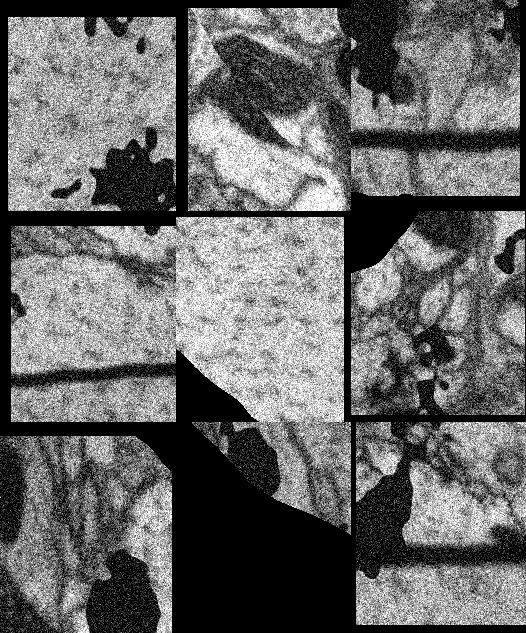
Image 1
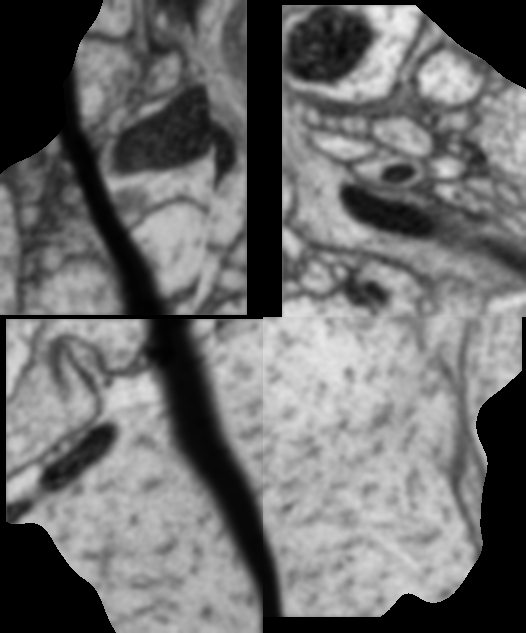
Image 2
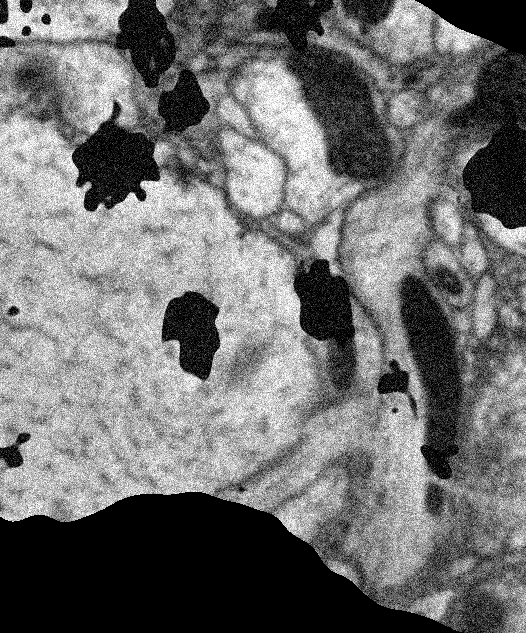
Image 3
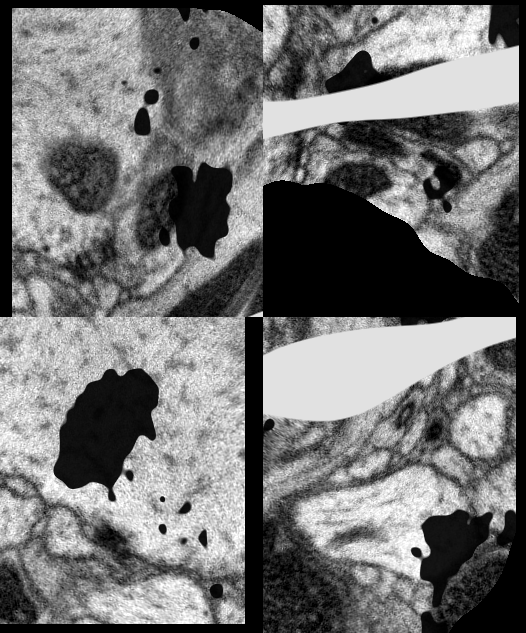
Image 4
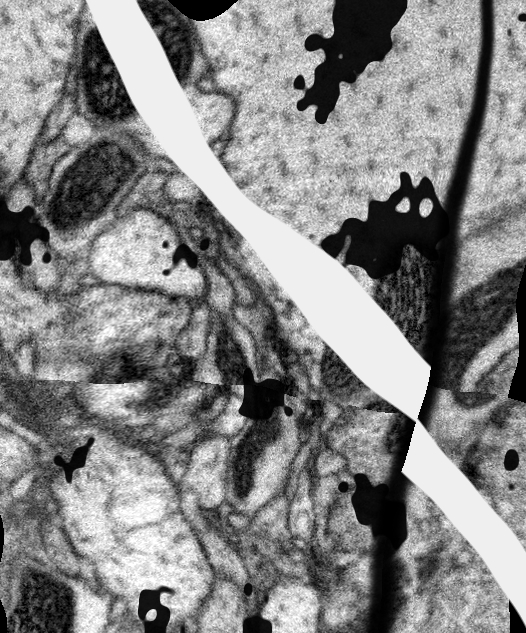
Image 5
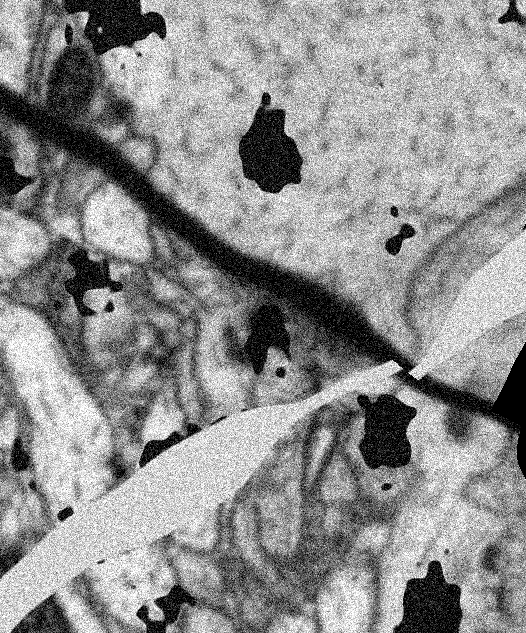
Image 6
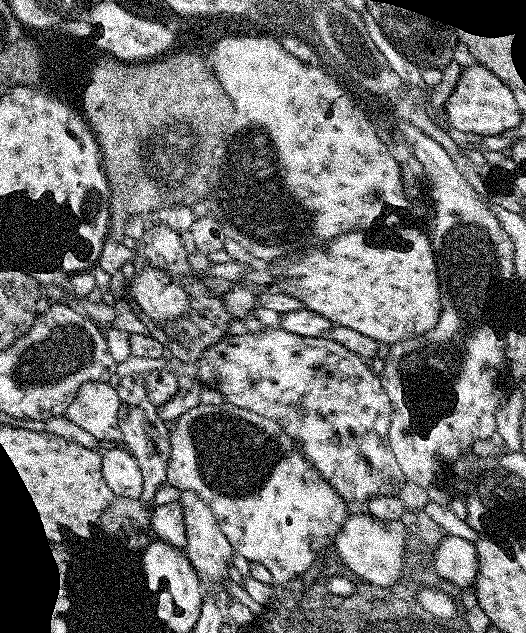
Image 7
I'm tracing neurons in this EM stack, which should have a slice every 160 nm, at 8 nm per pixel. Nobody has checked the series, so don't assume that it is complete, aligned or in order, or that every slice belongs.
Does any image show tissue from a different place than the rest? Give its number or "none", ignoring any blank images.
7

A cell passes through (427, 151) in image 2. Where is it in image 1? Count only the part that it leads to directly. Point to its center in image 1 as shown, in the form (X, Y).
(433, 302)

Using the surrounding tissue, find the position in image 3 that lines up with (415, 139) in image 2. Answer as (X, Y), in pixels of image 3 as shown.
(497, 297)

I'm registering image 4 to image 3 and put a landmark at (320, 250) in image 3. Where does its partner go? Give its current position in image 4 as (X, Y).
(82, 316)

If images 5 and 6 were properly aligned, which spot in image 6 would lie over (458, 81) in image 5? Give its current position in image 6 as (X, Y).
(368, 137)

